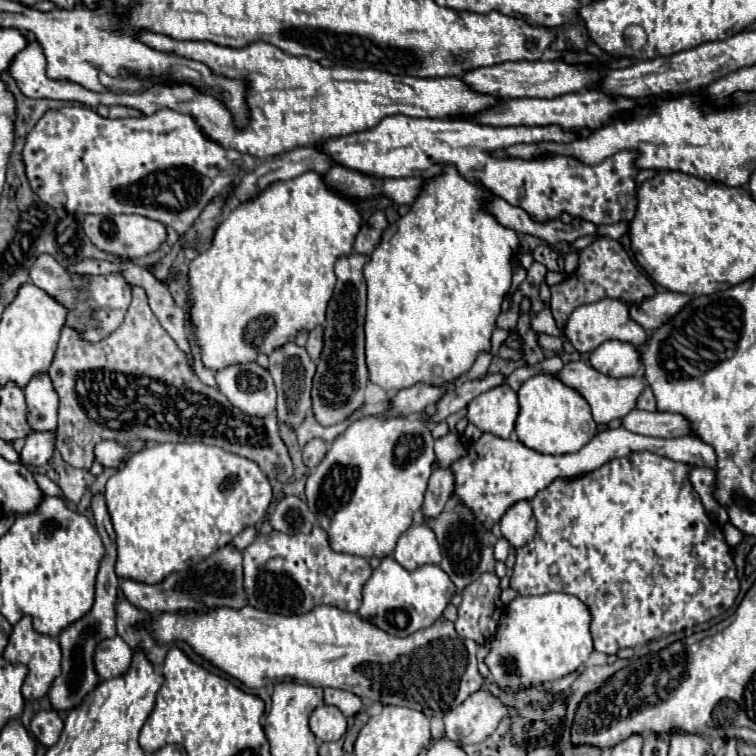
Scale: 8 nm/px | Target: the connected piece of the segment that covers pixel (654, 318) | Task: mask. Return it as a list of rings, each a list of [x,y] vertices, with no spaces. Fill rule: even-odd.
[[[664,291],[656,293],[652,299],[642,301],[638,307],[630,307],[630,317],[640,323],[646,331],[656,331],[660,323],[668,323],[684,303],[688,303],[688,295],[674,293],[674,291]]]

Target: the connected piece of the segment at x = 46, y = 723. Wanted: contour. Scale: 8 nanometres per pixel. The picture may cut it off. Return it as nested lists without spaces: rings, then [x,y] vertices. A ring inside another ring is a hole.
[[[52,709],[52,711],[38,711],[32,721],[30,721],[30,731],[32,735],[44,745],[44,747],[52,747],[56,743],[56,739],[60,737],[64,723],[60,719],[60,715]]]

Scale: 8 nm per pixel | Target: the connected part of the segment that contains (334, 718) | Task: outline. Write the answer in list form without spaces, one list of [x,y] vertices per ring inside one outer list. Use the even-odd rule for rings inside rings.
[[[320,705],[310,715],[310,729],[320,741],[338,741],[346,733],[346,717],[336,707]]]

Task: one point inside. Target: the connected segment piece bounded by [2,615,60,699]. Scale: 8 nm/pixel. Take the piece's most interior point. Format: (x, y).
(40, 653)

